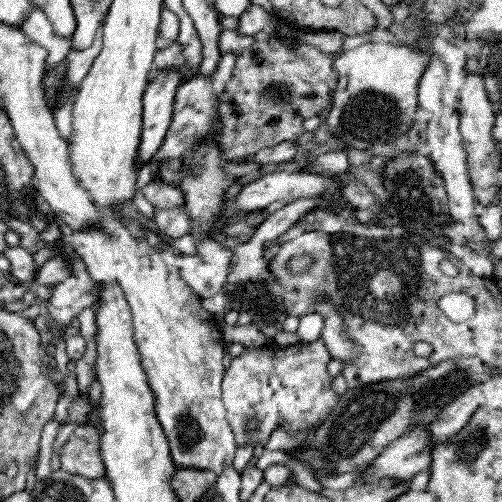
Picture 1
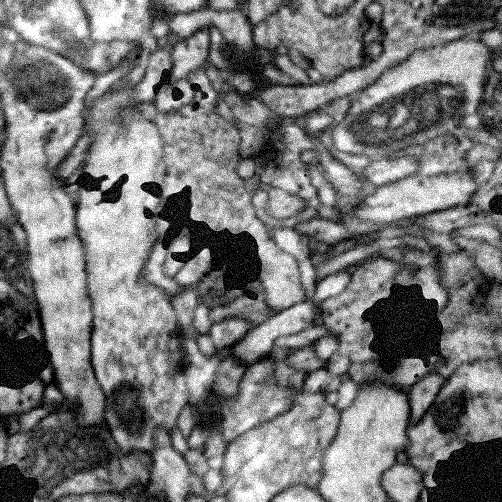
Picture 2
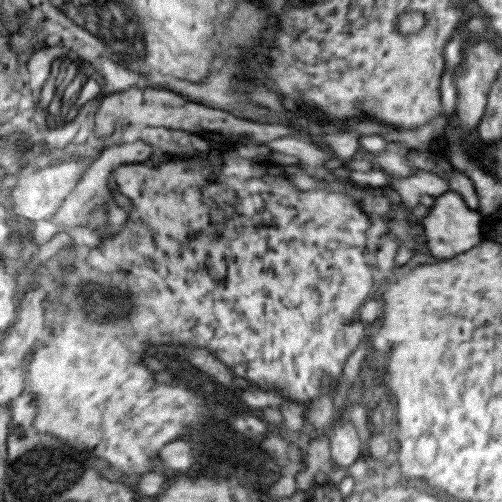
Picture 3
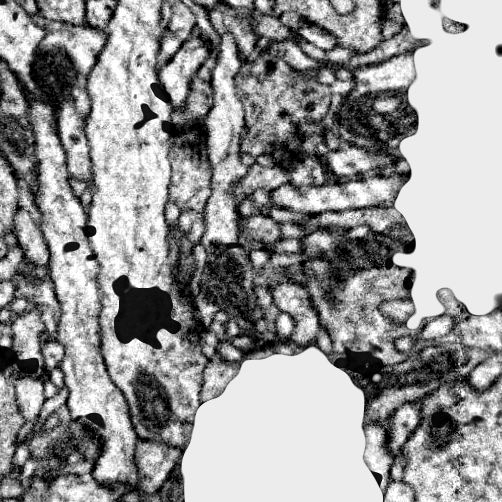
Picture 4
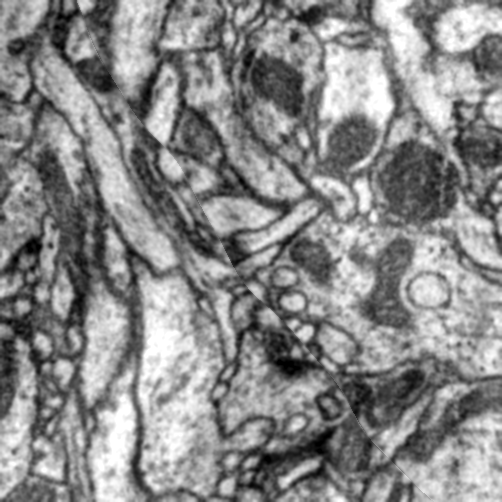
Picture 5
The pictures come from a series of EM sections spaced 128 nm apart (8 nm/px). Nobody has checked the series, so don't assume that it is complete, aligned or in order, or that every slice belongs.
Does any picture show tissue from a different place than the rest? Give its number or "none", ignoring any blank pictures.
3

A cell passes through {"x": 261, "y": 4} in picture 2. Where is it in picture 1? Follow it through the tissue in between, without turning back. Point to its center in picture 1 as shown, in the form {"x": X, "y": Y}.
{"x": 255, "y": 20}

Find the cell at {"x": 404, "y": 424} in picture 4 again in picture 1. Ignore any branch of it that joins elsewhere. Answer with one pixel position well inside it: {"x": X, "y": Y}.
{"x": 409, "y": 457}

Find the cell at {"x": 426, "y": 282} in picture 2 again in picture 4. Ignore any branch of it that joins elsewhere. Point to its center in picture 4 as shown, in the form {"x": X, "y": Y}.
{"x": 400, "y": 311}

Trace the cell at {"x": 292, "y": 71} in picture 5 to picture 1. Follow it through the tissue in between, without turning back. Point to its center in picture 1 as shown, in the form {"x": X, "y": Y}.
{"x": 288, "y": 77}

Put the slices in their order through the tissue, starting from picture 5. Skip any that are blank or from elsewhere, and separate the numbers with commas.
5, 1, 4, 2

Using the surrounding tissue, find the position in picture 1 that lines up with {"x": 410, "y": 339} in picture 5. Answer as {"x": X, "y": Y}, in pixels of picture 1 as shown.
{"x": 439, "y": 355}

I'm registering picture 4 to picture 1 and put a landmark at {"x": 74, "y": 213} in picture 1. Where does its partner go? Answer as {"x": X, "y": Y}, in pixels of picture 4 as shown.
{"x": 100, "y": 198}

